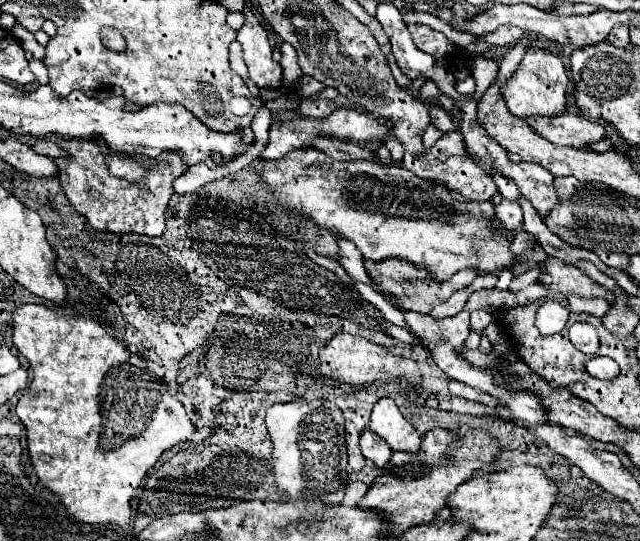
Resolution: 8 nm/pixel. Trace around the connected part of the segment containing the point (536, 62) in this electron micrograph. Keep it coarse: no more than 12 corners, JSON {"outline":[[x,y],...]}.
{"outline":[[548,51],[526,53],[504,99],[514,117],[566,111],[568,75]]}

